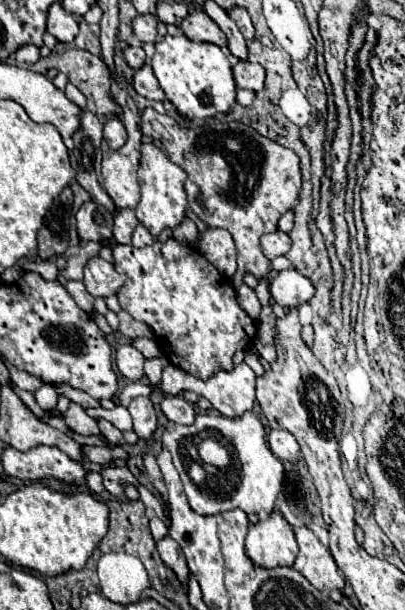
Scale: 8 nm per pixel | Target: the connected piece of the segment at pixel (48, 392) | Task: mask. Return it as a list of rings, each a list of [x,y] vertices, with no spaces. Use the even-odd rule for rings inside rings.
[[[49,384],[41,386],[41,388],[35,392],[35,398],[37,398],[37,404],[39,404],[43,410],[49,410],[49,408],[55,408],[55,406],[57,406],[55,388],[49,386]]]

